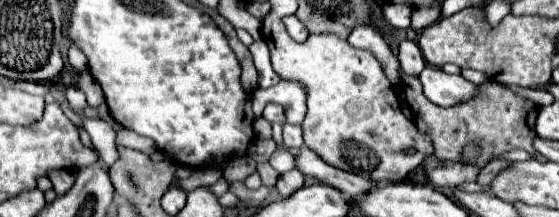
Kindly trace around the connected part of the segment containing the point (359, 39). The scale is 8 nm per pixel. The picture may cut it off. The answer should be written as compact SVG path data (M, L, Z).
M360 24L352 30L348 41L354 47L371 51L381 61L385 75L391 84L393 86L401 84L399 74L401 65L380 32L370 26Z

